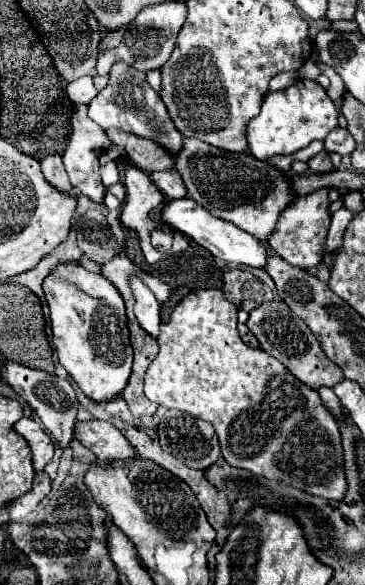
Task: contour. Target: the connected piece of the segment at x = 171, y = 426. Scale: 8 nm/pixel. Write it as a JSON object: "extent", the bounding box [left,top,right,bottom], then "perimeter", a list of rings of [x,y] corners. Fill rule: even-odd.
{"extent":[156,409,220,469],"perimeter":[[[168,409],[162,415],[156,431],[158,431],[158,437],[160,437],[162,449],[166,453],[174,455],[178,461],[182,461],[184,465],[188,465],[192,469],[206,469],[220,459],[218,437],[214,433],[214,427],[208,421],[202,421],[202,419],[192,417],[184,411],[178,411],[178,409]]]}

